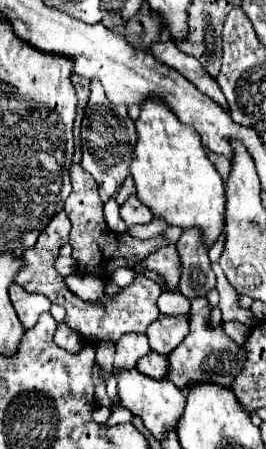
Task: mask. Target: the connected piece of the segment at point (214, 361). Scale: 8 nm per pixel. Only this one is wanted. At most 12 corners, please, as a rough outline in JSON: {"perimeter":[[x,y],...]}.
{"perimeter":[[206,298],[192,300],[190,334],[168,356],[176,386],[230,386],[244,348],[212,326]]}

